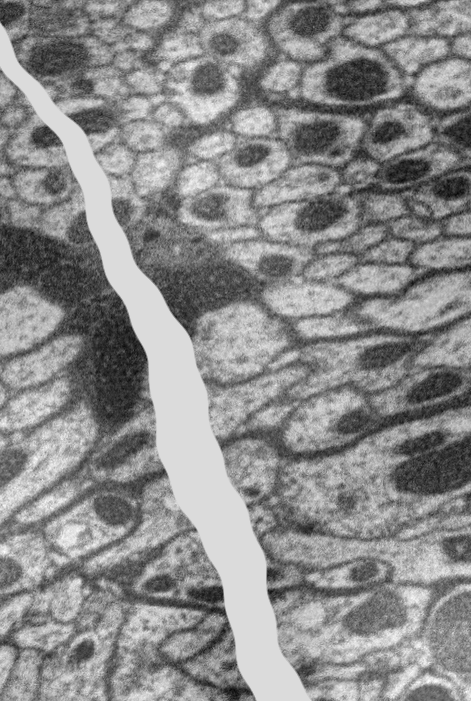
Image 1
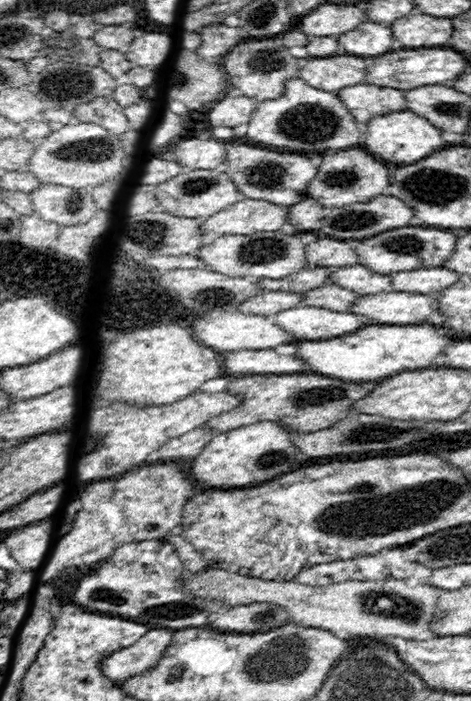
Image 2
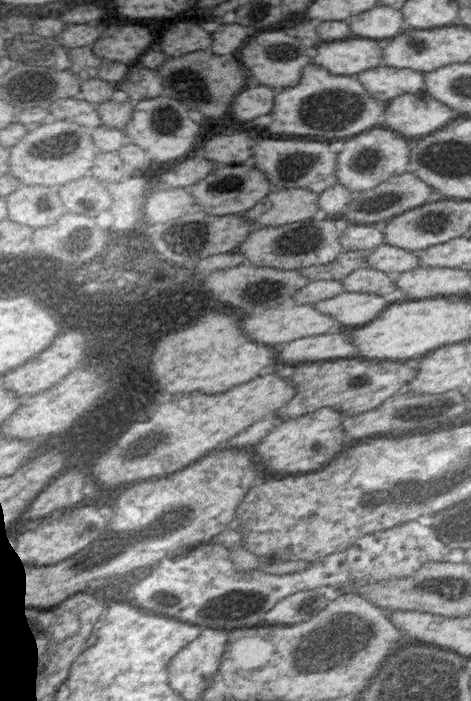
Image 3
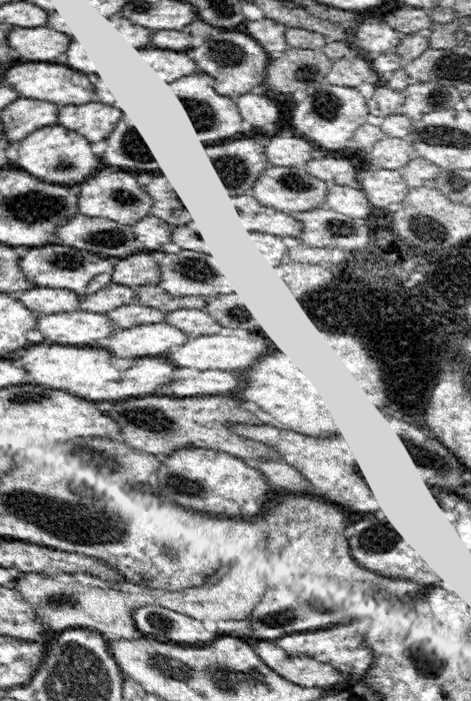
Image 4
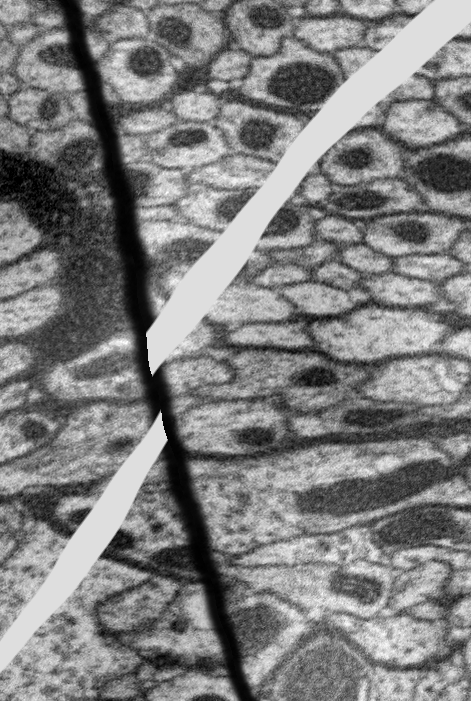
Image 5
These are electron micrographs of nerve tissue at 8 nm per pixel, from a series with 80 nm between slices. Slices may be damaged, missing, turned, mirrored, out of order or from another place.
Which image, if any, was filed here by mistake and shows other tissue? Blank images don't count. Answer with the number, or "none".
none

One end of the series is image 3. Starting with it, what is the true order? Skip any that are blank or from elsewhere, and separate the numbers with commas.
3, 5, 2, 1, 4

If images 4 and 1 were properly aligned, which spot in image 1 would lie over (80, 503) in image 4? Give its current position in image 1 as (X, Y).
(428, 452)

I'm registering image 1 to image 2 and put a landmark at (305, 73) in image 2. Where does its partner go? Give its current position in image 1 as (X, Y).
(355, 31)

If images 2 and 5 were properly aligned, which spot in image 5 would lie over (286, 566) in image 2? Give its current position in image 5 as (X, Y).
(255, 542)

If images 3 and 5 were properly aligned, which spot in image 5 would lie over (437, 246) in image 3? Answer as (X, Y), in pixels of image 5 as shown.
(423, 259)

